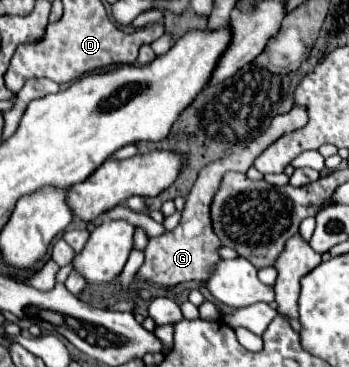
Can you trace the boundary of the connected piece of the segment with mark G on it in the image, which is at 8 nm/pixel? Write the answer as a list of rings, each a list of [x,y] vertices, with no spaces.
[[[302,105],[292,107],[288,113],[276,115],[272,119],[270,127],[260,137],[256,137],[250,145],[246,145],[242,151],[230,153],[224,159],[206,165],[200,171],[196,183],[194,183],[194,187],[188,195],[188,201],[186,201],[186,207],[184,207],[184,213],[182,213],[182,219],[180,219],[178,227],[174,231],[170,231],[168,235],[164,233],[160,237],[150,239],[150,243],[146,247],[146,261],[140,267],[140,271],[136,273],[136,283],[142,285],[144,281],[152,281],[156,287],[168,287],[168,285],[178,285],[178,283],[186,283],[186,281],[206,281],[212,275],[214,267],[222,261],[222,257],[218,255],[218,249],[222,247],[222,243],[220,243],[218,235],[212,229],[212,219],[210,219],[210,205],[212,205],[212,199],[214,199],[214,195],[216,195],[216,191],[222,183],[222,177],[228,171],[246,173],[248,167],[254,163],[254,159],[266,147],[270,147],[282,135],[302,129],[306,123],[308,123],[308,109],[302,107]]]

